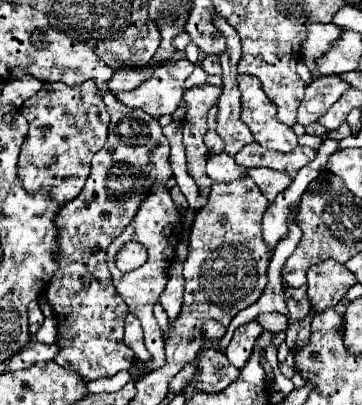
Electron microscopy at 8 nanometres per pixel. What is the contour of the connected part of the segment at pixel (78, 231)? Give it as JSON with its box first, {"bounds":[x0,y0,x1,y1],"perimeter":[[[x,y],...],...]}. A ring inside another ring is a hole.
{"bounds":[47,93,173,381],"perimeter":[[[113,93],[103,95],[107,113],[111,115],[109,123],[109,137],[101,151],[95,153],[91,161],[91,175],[83,187],[83,191],[69,203],[63,205],[63,209],[57,215],[57,229],[59,229],[59,271],[53,275],[53,279],[47,285],[47,301],[53,307],[57,319],[57,345],[59,353],[53,359],[57,365],[67,367],[71,371],[77,371],[81,379],[95,381],[101,377],[113,377],[115,373],[129,369],[135,361],[133,351],[123,343],[123,319],[129,313],[125,301],[119,297],[119,293],[113,287],[107,263],[105,263],[105,251],[107,245],[121,235],[121,231],[131,223],[135,217],[141,201],[149,195],[149,189],[155,181],[167,183],[173,177],[171,165],[169,165],[169,141],[161,131],[161,125],[157,119],[147,115],[141,109],[129,109],[125,107]]]}

